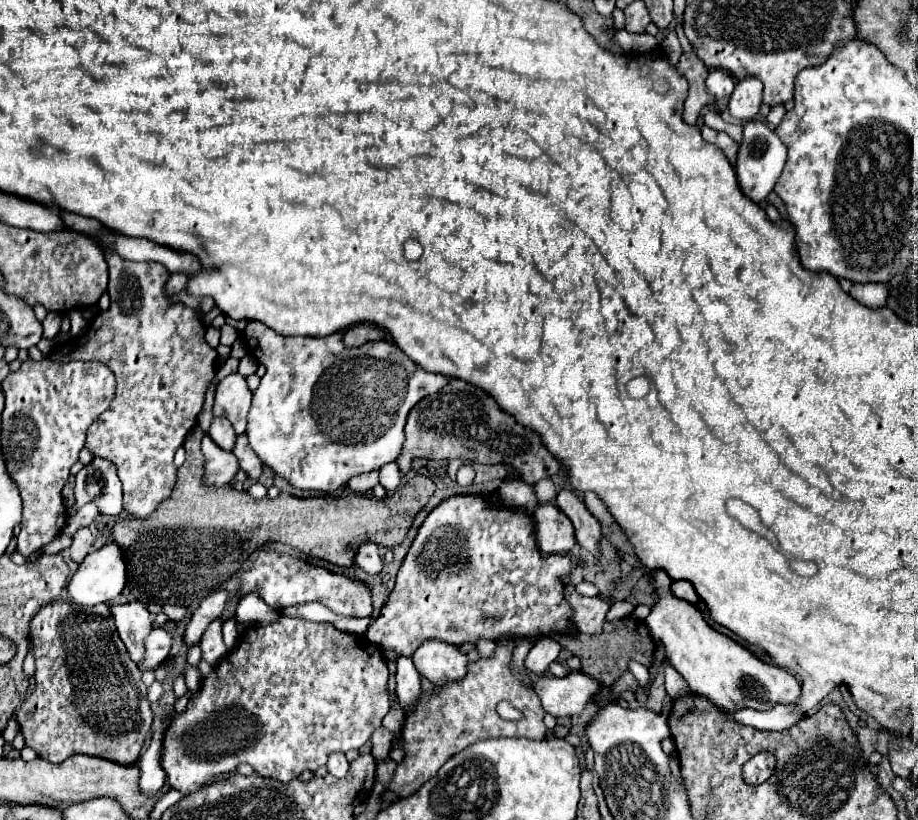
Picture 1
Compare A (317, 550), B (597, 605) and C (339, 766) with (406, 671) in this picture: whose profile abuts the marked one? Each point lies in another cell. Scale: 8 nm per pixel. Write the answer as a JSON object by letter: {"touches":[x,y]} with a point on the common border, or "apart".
{"A":"apart","B":"apart","C":"apart"}

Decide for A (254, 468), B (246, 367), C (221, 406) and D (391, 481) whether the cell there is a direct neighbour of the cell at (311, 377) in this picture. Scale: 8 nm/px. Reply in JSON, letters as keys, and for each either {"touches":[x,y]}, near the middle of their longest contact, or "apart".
{"A":{"touches":[255,452]},"B":{"touches":[253,357]},"C":{"touches":[248,412]},"D":{"touches":[387,462]}}

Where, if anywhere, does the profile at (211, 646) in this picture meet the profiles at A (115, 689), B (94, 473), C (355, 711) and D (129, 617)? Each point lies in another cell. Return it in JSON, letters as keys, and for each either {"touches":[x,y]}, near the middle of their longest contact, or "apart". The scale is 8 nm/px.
{"A":"apart","B":"apart","C":{"touches":[221,658]},"D":"apart"}

